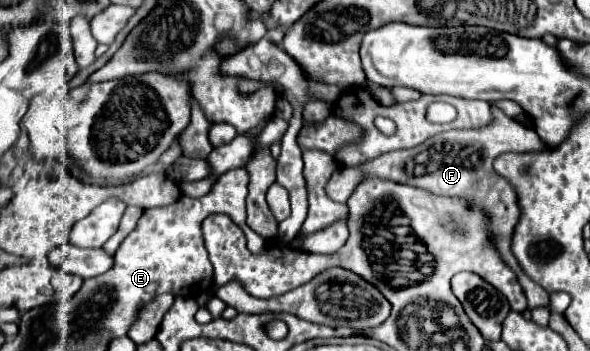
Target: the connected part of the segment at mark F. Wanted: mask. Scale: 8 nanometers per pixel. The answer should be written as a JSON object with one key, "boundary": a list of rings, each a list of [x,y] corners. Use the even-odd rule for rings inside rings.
{"boundary":[[[490,102],[490,110],[492,110],[492,120],[486,126],[470,128],[470,130],[440,132],[440,134],[432,136],[430,140],[426,140],[422,146],[414,146],[408,150],[392,150],[392,152],[386,152],[370,162],[360,164],[360,166],[338,166],[334,170],[334,174],[330,176],[330,180],[326,182],[326,194],[336,202],[346,202],[350,198],[352,190],[356,190],[356,186],[370,176],[400,182],[400,184],[418,186],[422,190],[428,190],[434,196],[464,198],[466,202],[472,196],[470,190],[490,190],[490,186],[494,186],[495,245],[503,260],[516,272],[520,286],[528,298],[528,308],[532,310],[536,306],[548,306],[550,304],[548,292],[524,274],[524,270],[520,268],[511,251],[512,230],[514,230],[514,224],[518,222],[518,200],[516,200],[512,186],[504,178],[500,178],[492,168],[492,162],[498,154],[542,150],[544,142],[538,138],[534,128],[522,126],[516,120],[508,118],[494,102]]]}

